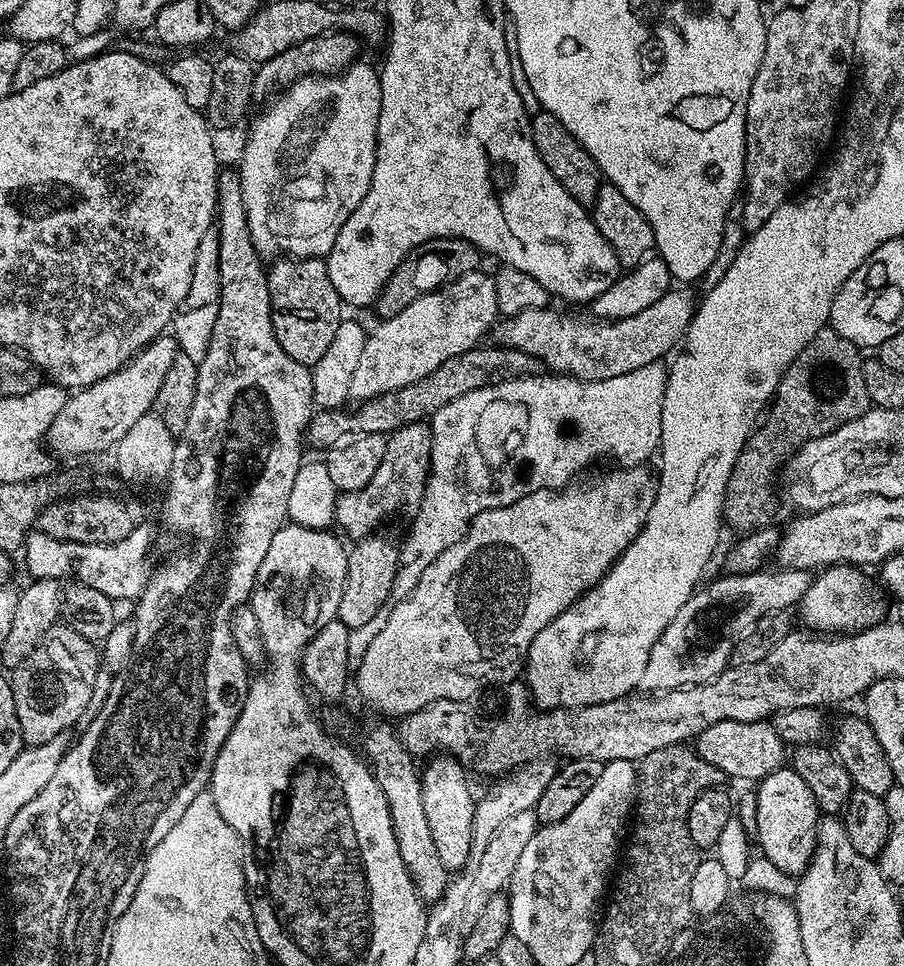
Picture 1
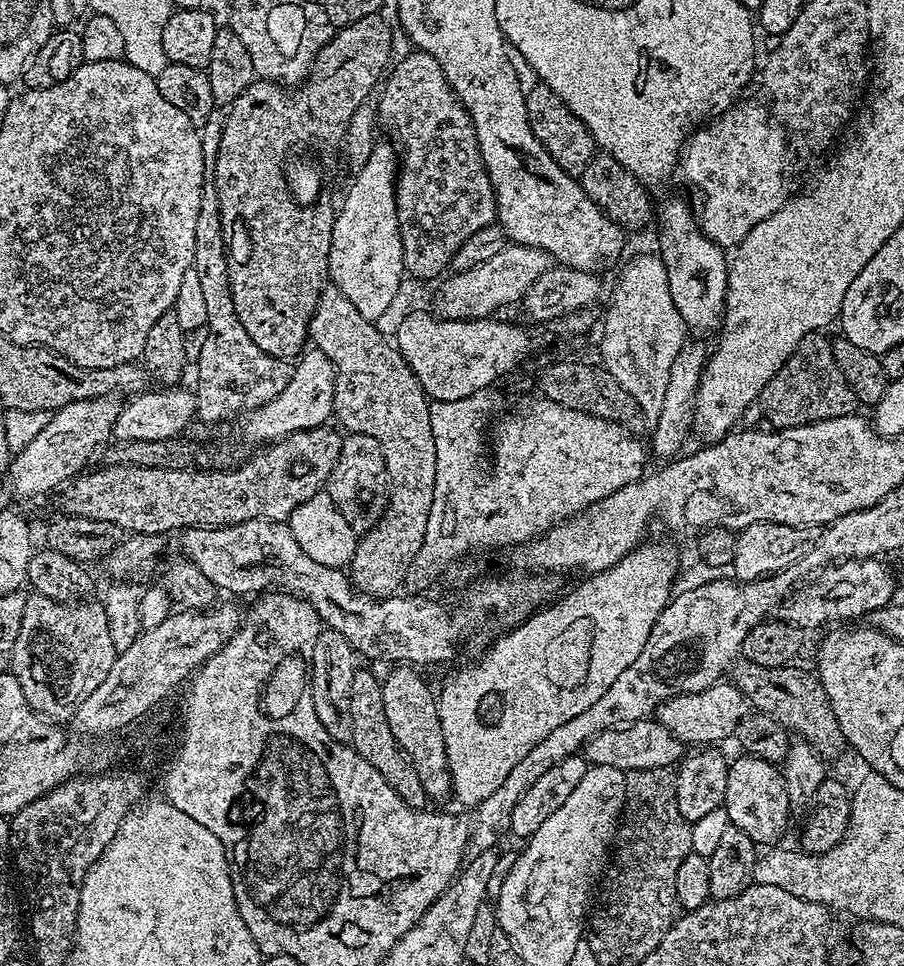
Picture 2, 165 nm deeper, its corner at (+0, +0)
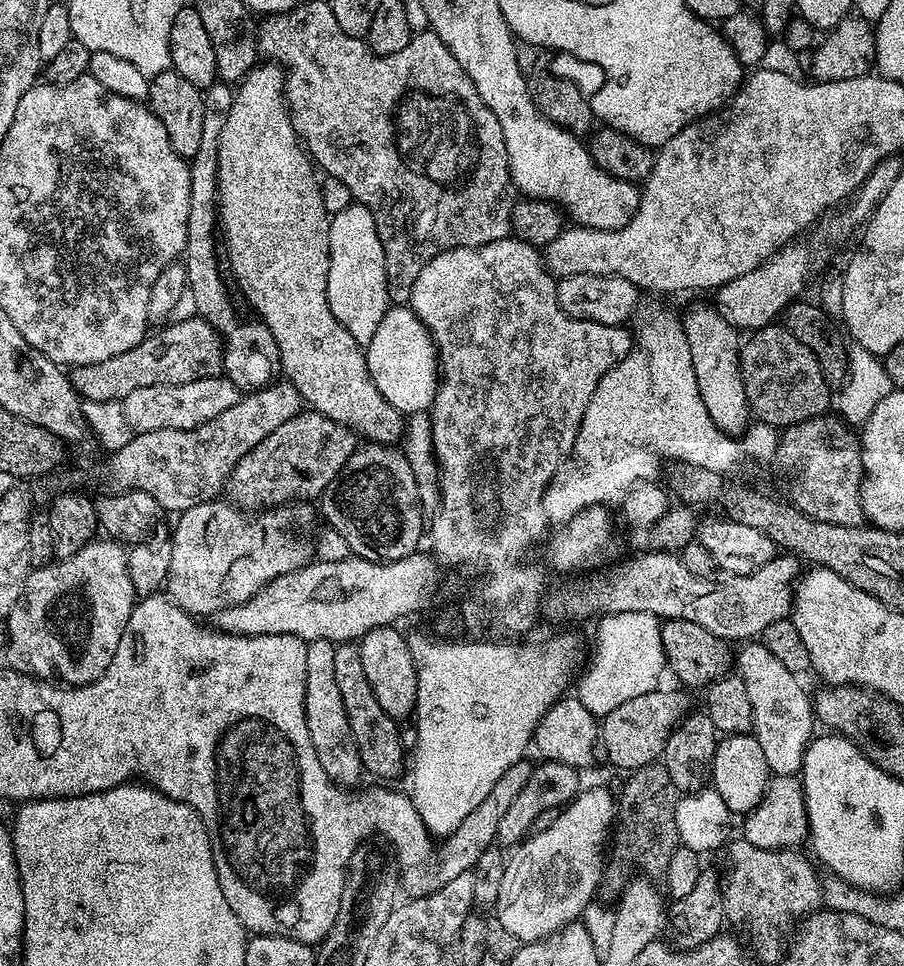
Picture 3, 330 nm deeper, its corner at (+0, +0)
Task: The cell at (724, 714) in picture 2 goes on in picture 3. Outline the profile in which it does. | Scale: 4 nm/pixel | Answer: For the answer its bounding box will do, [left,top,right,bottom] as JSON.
[600,688,689,772]

